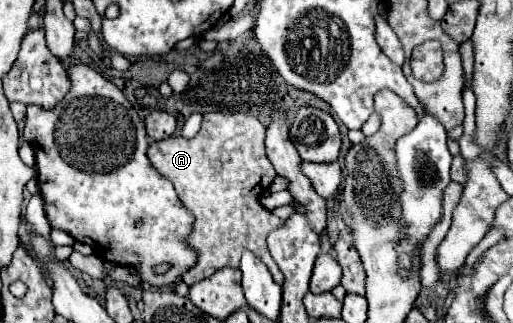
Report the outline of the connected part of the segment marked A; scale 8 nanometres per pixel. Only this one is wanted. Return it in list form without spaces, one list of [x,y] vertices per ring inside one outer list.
[[[209,112],[205,114],[197,136],[171,136],[149,146],[147,156],[151,164],[175,184],[179,198],[195,216],[191,246],[197,250],[199,258],[195,268],[183,274],[185,284],[191,286],[219,268],[239,266],[243,250],[251,250],[259,260],[263,260],[277,284],[283,282],[283,274],[265,244],[267,234],[281,226],[283,220],[259,204],[259,184],[261,192],[265,192],[277,176],[275,168],[267,160],[263,140],[265,126],[255,116]]]

